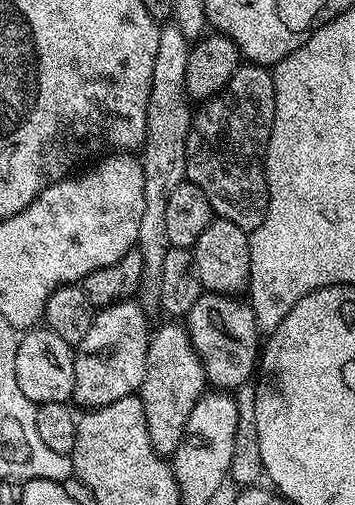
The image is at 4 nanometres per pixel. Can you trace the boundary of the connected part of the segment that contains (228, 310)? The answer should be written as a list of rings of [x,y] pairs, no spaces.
[[[201,293],[186,316],[186,330],[204,366],[204,378],[224,393],[235,392],[253,378],[262,351],[262,332],[256,327],[252,308],[240,301],[231,295]]]

